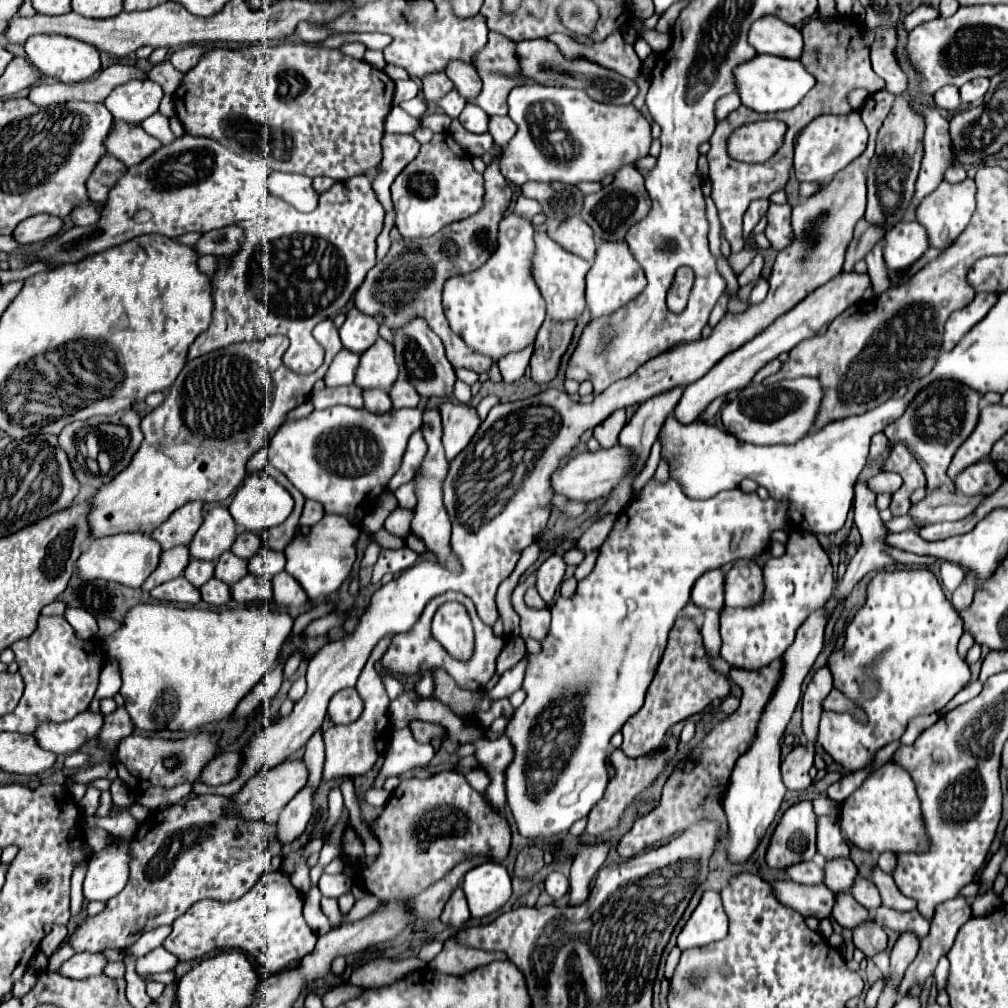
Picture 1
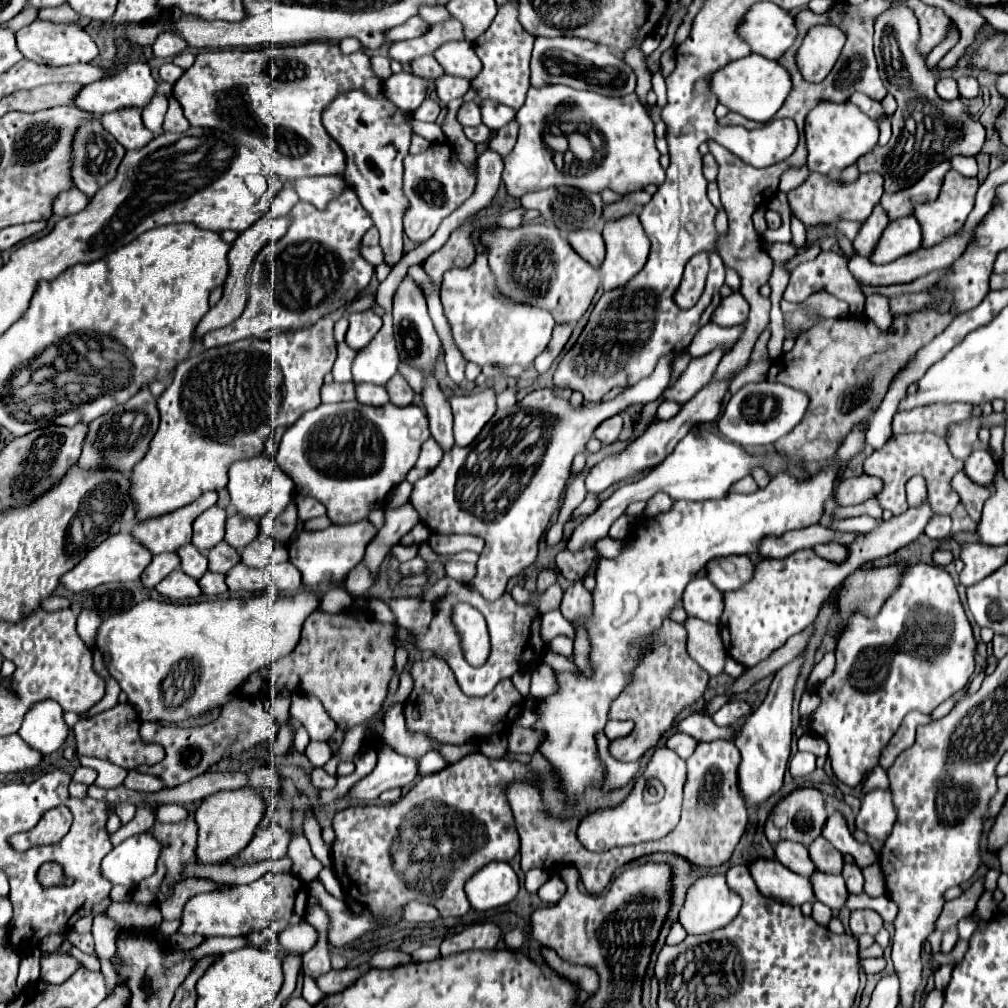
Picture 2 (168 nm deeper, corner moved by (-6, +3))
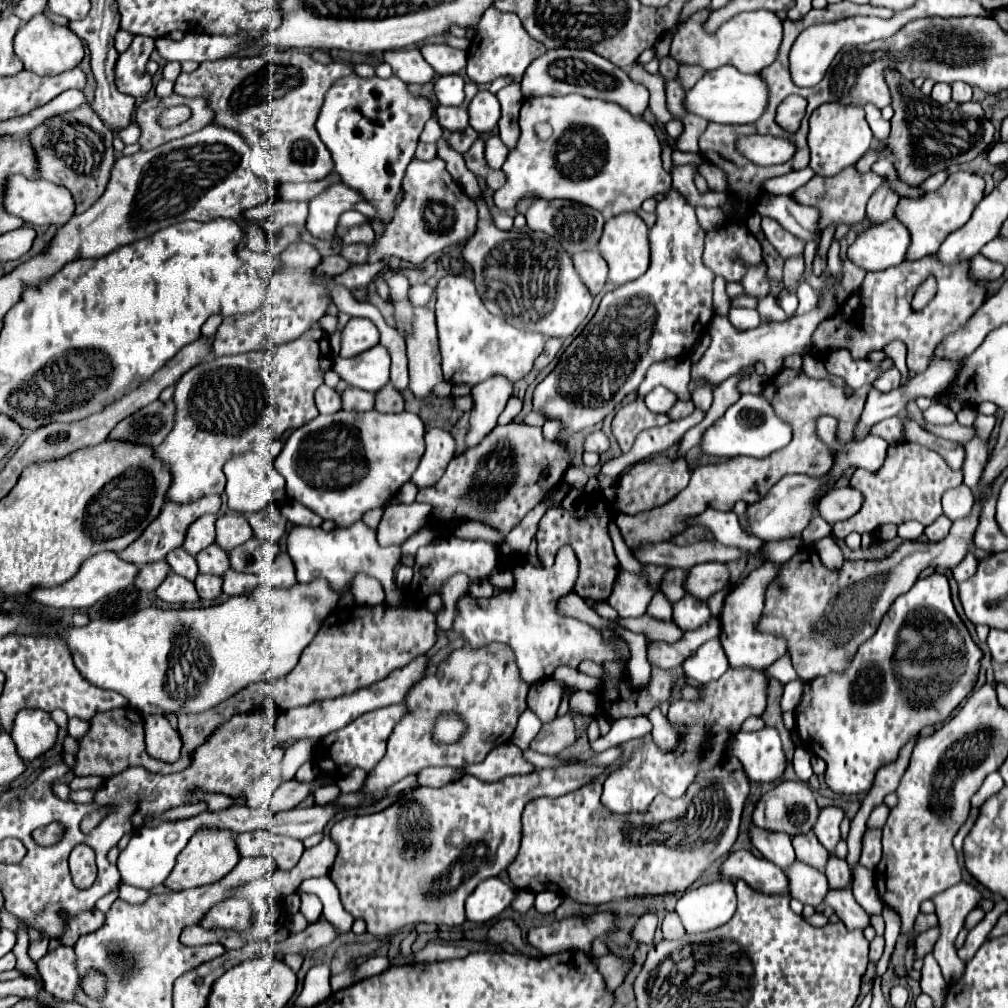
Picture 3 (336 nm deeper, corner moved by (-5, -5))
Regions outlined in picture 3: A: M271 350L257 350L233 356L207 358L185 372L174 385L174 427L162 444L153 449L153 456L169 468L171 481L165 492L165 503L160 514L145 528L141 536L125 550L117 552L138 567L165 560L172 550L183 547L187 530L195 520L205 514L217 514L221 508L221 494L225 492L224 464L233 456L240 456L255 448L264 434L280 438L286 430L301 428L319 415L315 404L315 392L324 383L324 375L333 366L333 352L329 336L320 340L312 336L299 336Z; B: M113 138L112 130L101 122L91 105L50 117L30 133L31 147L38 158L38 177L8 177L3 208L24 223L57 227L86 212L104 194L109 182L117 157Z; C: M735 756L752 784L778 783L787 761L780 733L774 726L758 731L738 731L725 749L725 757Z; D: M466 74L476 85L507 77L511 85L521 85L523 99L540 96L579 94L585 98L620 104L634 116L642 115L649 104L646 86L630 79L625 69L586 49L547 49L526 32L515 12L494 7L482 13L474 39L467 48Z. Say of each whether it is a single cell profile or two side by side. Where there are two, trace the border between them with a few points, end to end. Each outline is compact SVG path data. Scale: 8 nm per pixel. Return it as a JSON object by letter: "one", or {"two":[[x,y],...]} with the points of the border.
{"A":{"two":[[219,495],[207,494],[185,504],[165,501]]},"B":{"two":[[38,177],[62,185],[72,196],[75,214]]},"C":"one","D":{"two":[[547,49],[525,68],[520,81],[521,84]]}}

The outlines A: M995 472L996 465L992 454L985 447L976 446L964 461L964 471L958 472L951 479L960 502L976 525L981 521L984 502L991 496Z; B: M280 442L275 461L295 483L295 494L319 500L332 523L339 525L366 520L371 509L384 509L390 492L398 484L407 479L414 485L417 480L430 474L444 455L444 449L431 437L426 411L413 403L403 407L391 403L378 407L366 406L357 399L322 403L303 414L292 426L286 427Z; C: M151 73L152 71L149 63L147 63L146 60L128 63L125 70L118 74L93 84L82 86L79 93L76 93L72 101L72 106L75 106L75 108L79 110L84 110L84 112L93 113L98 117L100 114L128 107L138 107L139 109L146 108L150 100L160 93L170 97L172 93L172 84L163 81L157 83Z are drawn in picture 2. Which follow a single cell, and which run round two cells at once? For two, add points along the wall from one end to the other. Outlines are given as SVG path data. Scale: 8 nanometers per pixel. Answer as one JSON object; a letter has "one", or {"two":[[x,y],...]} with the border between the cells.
{"A":{"two":[[964,471],[970,479],[990,486]]},"B":{"two":[[430,436],[421,445],[418,458],[406,474],[406,478]]},"C":"one"}

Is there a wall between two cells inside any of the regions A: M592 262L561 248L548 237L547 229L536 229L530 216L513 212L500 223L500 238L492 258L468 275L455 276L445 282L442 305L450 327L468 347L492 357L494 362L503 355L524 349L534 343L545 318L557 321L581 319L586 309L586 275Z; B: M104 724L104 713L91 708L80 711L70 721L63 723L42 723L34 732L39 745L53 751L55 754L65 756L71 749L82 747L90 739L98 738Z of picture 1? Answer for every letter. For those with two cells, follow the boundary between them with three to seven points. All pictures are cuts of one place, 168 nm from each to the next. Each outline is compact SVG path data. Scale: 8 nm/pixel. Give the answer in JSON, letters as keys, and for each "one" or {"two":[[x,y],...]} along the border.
{"A":{"two":[[536,229],[533,234],[535,249],[532,259],[532,276],[545,303],[546,317]]},"B":"one"}

